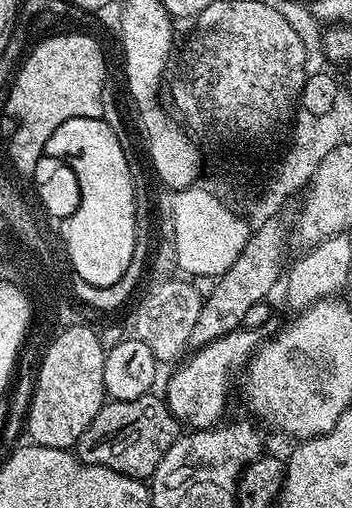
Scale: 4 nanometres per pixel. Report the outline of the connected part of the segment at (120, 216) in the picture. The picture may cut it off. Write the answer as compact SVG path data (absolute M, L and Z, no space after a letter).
M99 118L71 119L52 140L55 154L63 155L64 161L69 161L80 176L80 209L65 230L71 240L70 256L78 263L78 271L97 283L114 282L116 275L126 266L128 245L133 236L133 226L129 221L129 210L135 204L132 163L126 160L126 151L118 138L119 132L107 127L105 121Z

